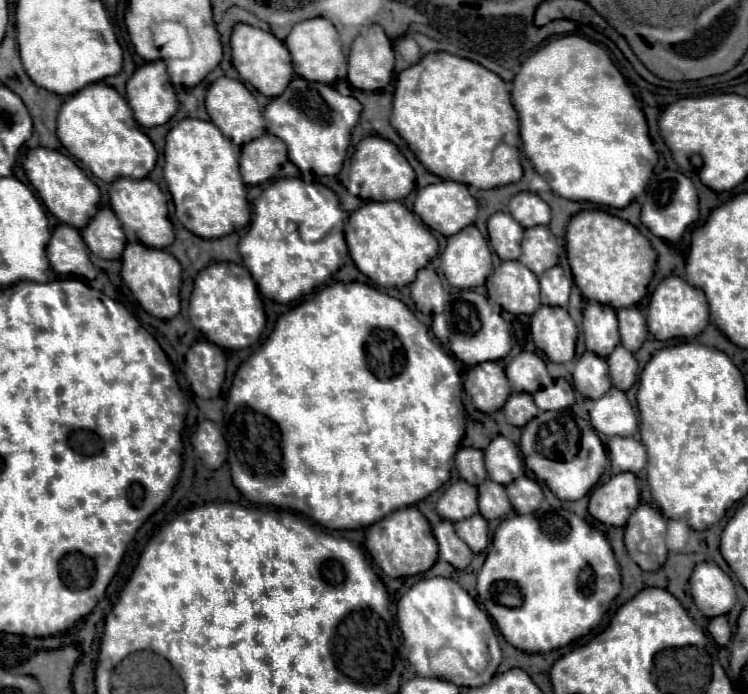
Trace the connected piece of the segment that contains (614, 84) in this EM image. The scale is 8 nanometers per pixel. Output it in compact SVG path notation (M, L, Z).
M565 35L549 41L521 65L521 71L513 79L511 99L519 113L523 153L557 195L619 209L645 191L657 163L647 121L623 75L599 45L579 35Z

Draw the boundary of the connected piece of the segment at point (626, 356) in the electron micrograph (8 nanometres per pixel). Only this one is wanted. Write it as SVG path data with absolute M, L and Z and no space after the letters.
M617 345L617 349L607 357L607 363L609 363L609 375L613 387L627 391L635 383L639 369L633 353L627 351L623 345Z

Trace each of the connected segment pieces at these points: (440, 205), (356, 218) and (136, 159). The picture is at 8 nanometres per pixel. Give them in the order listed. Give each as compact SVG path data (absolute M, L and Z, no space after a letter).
M441 181L437 185L427 185L417 193L413 211L433 231L449 237L459 233L465 225L475 223L477 203L467 185Z
M367 201L351 213L344 227L345 241L357 269L383 287L409 285L417 271L437 255L437 239L399 201Z
M105 83L87 85L63 101L57 115L57 137L75 159L103 181L115 181L117 177L143 179L157 161L153 141L137 125L127 101Z

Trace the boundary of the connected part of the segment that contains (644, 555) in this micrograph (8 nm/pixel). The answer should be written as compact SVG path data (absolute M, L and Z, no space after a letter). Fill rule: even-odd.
M641 503L625 525L625 547L629 557L645 571L659 571L667 559L667 521L659 509Z

